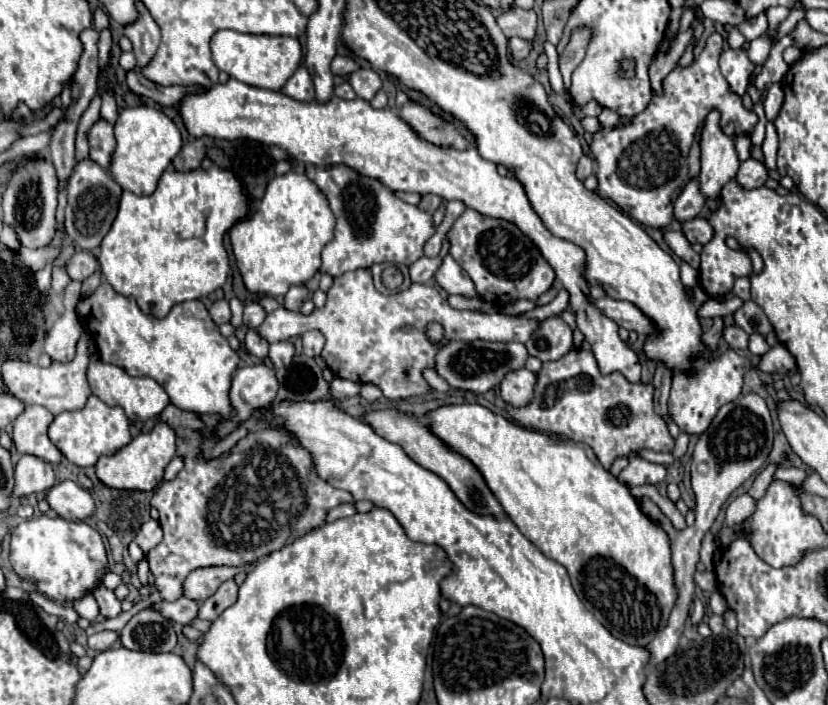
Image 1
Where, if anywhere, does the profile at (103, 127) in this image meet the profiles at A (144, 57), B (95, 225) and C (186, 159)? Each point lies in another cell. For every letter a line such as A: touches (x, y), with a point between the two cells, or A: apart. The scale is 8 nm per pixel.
A: apart
B: touches (98, 164)
C: apart

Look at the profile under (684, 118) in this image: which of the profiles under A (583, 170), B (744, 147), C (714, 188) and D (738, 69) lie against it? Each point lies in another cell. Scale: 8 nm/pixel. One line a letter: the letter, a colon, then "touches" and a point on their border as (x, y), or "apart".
A: touches (593, 160)
B: touches (742, 134)
C: touches (701, 135)
D: touches (725, 78)

